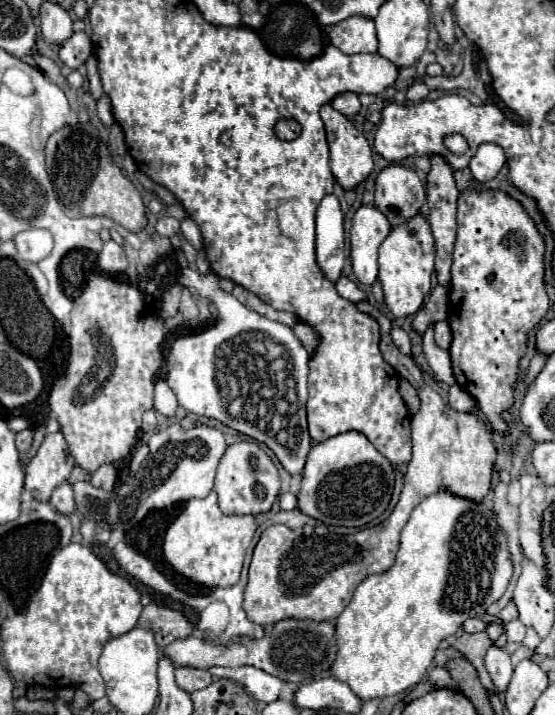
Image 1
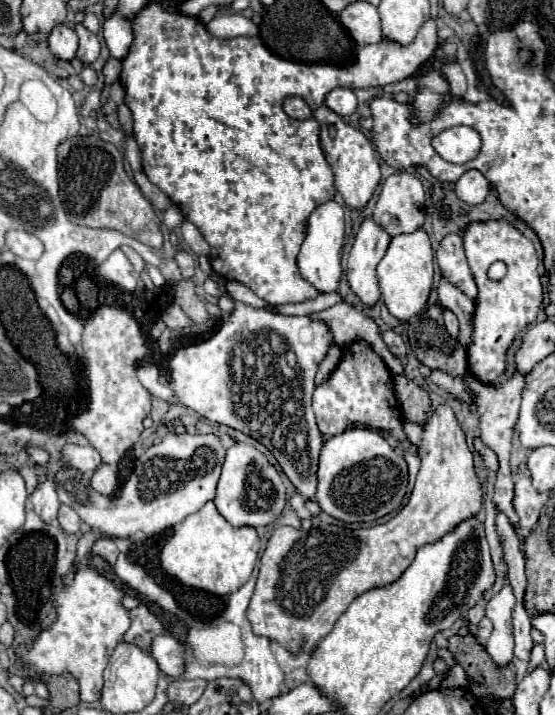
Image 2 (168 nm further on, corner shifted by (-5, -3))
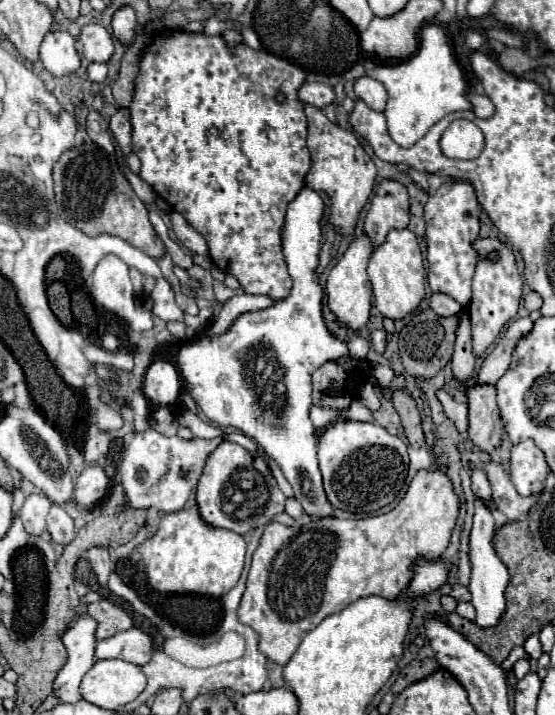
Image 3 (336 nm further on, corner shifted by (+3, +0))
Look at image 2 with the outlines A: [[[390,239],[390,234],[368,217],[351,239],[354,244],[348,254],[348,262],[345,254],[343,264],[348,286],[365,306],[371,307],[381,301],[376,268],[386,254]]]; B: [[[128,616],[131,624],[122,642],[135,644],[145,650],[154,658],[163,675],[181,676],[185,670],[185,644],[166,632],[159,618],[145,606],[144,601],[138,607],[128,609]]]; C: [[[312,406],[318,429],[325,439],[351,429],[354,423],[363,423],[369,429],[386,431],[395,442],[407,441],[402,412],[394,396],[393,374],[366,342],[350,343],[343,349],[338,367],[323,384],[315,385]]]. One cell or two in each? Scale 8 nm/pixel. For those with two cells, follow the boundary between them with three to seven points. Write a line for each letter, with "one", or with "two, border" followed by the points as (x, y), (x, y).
A: one
B: two, border (166, 632), (156, 635), (144, 649)
C: one

